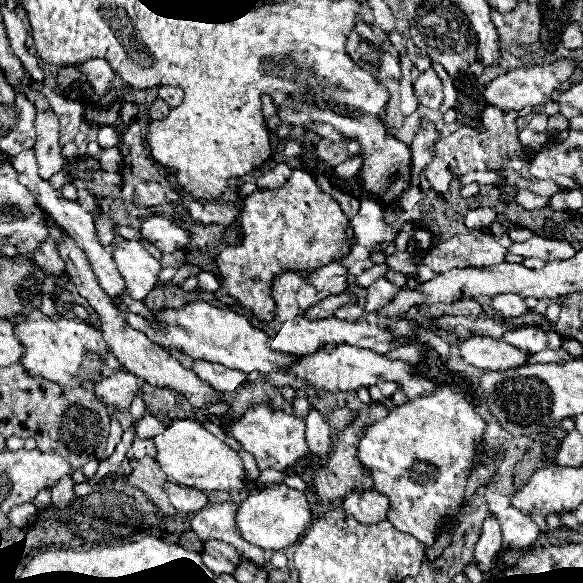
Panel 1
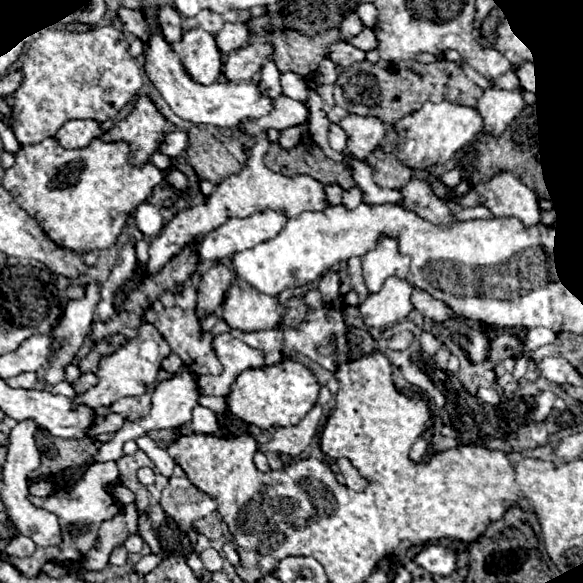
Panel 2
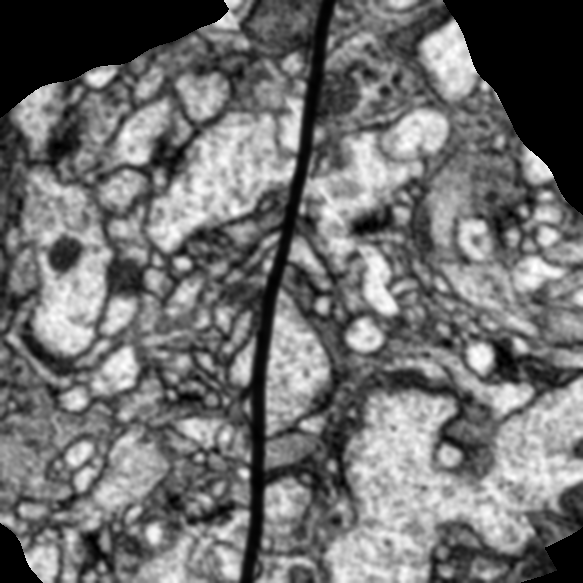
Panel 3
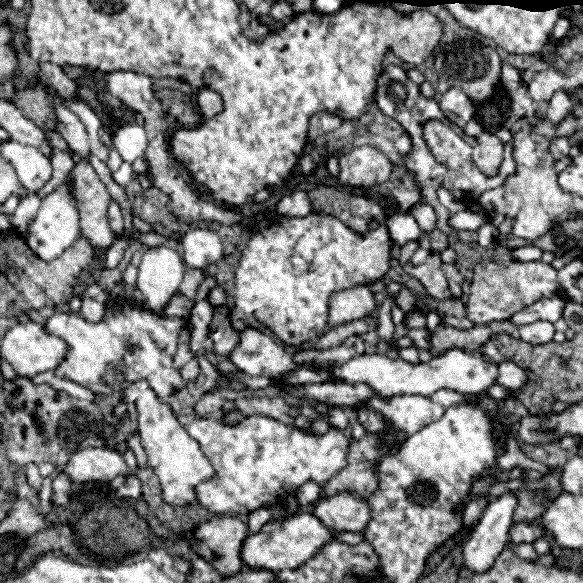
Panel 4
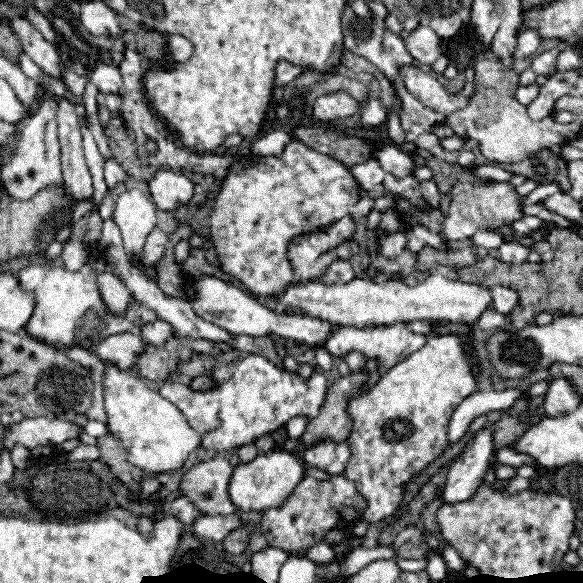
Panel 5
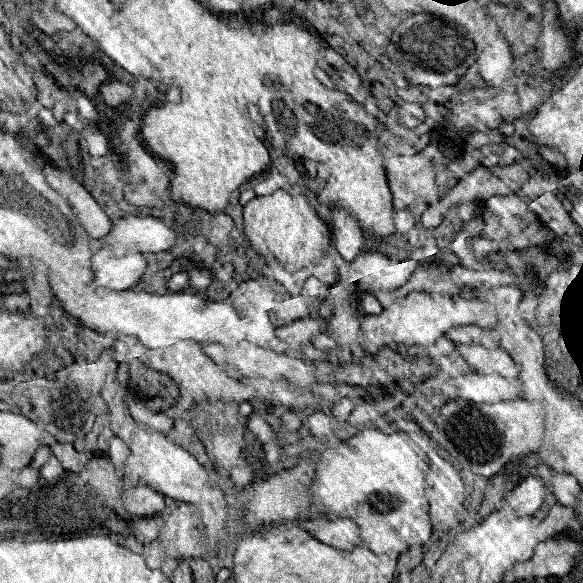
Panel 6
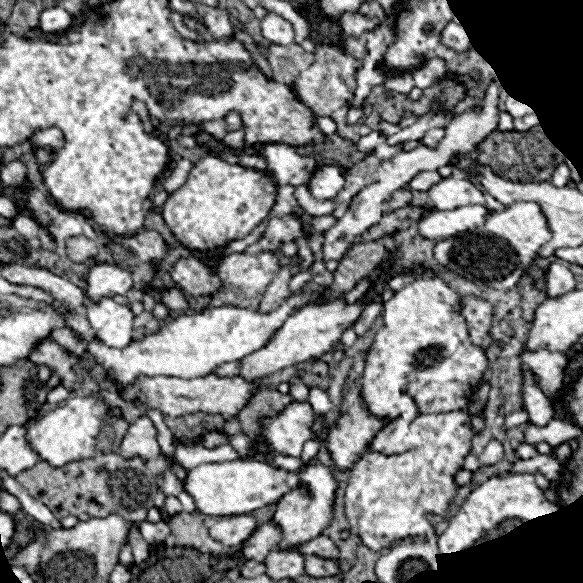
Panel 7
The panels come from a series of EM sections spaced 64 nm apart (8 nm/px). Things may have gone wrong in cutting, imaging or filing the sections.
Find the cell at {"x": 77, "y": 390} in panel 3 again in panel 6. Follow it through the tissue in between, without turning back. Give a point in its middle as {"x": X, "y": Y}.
{"x": 476, "y": 355}

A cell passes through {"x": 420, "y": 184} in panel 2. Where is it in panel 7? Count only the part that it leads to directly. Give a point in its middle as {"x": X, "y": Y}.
{"x": 51, "y": 354}

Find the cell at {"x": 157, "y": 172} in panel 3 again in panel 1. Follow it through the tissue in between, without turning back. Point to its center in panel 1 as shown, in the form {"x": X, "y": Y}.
{"x": 318, "y": 431}

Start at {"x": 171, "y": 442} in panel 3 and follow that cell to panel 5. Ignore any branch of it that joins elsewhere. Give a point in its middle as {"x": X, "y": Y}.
{"x": 430, "y": 192}

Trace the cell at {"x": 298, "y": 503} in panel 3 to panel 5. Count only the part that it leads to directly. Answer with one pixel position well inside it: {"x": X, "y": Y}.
{"x": 331, "y": 107}

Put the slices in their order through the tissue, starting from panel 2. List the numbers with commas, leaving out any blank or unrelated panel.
2, 6, 7, 1, 5, 4, 3

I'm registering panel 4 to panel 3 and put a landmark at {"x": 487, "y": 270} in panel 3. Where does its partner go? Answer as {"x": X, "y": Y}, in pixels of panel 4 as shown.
{"x": 68, "y": 197}

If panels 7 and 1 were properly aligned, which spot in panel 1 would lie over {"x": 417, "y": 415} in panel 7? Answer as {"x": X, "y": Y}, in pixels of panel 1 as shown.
{"x": 389, "y": 523}

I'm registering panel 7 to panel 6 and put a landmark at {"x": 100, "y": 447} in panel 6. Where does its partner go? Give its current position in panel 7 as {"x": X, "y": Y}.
{"x": 173, "y": 507}

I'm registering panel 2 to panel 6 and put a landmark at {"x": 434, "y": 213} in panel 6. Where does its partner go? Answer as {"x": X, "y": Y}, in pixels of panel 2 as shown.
{"x": 145, "y": 479}

